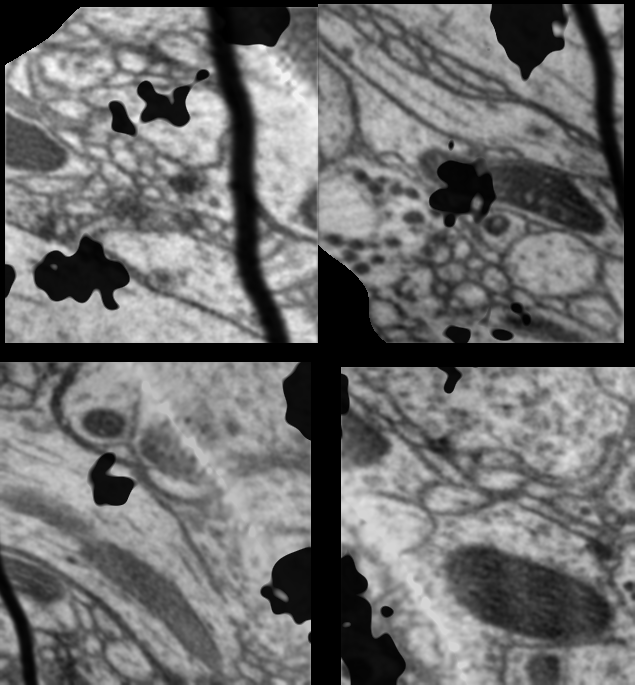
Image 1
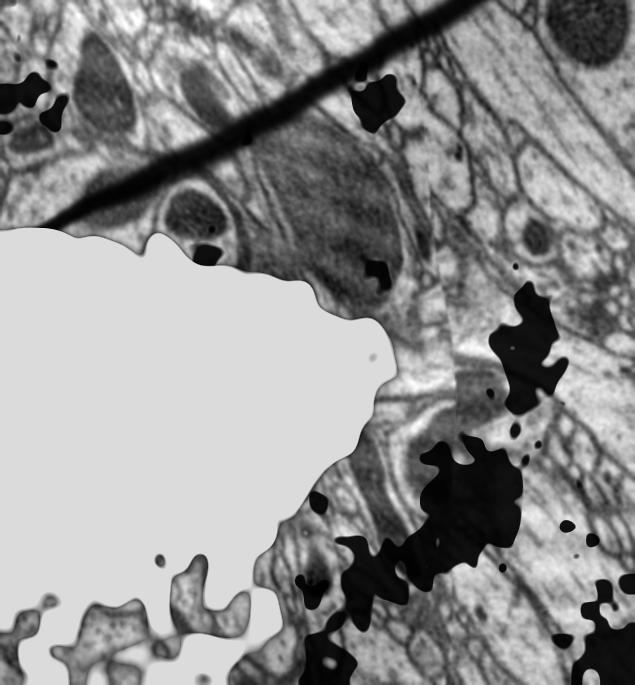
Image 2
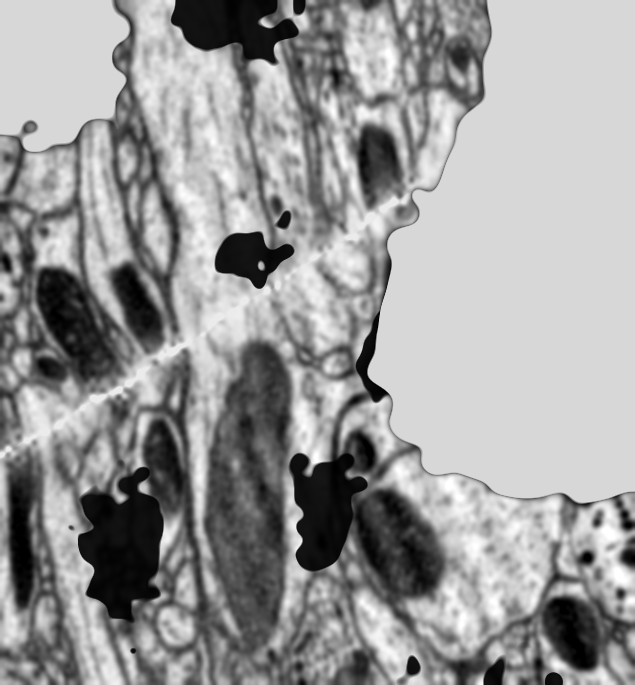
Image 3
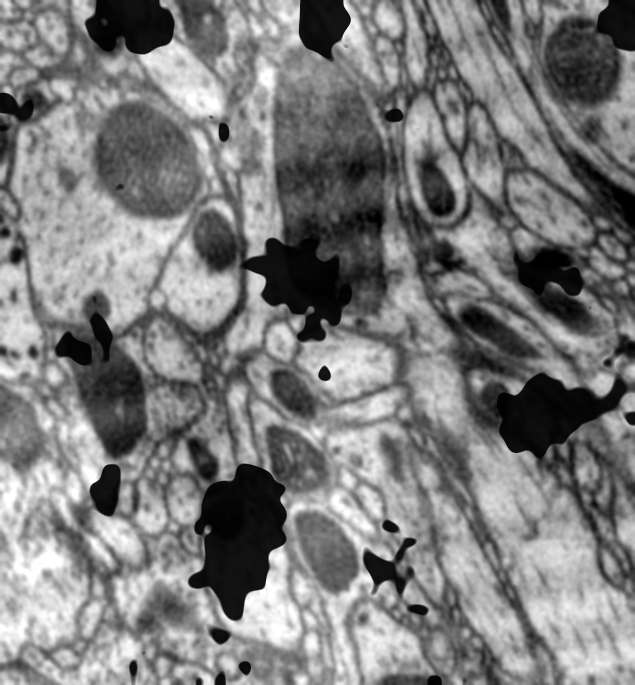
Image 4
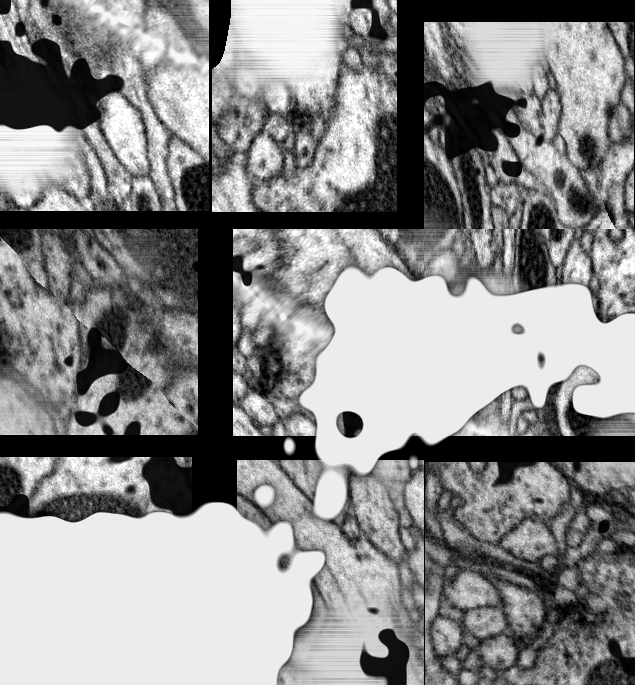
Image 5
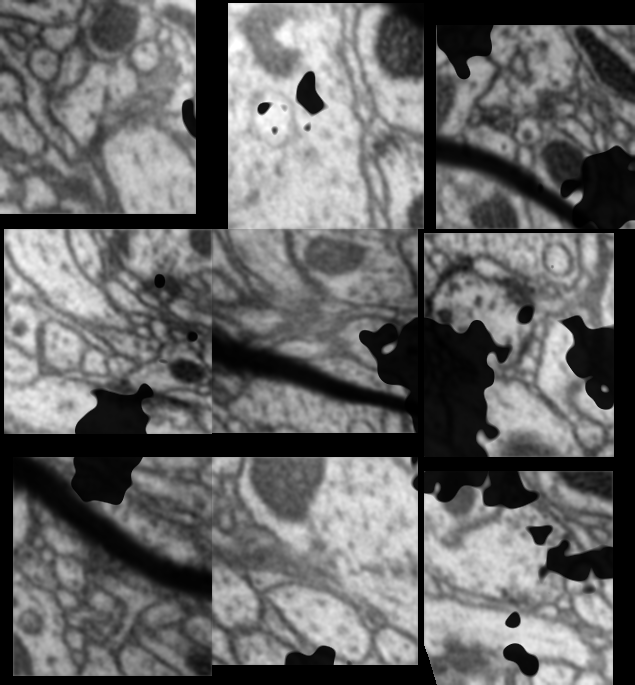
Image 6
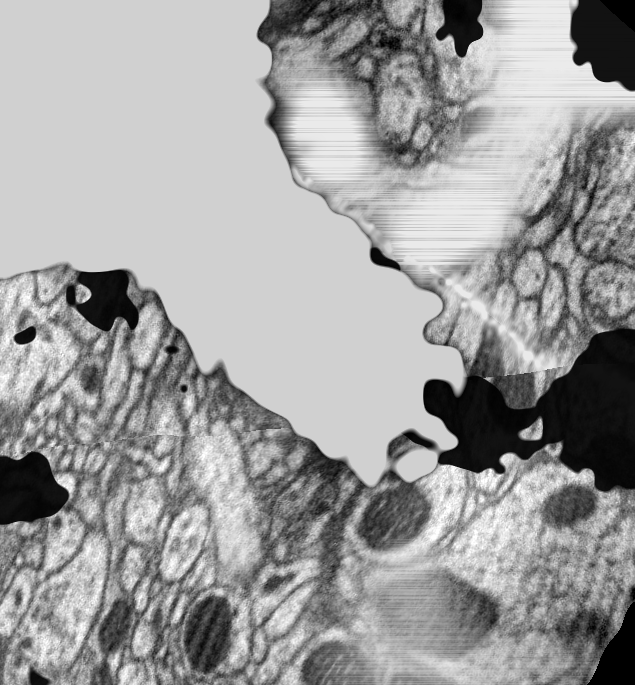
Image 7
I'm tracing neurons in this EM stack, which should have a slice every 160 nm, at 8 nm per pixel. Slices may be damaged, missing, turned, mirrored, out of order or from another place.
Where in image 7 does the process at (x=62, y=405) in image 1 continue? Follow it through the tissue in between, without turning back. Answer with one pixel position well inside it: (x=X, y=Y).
(x=416, y=495)

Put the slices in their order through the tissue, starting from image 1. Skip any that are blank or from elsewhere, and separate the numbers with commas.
1, 3, 4, 2, 5, 7, 6

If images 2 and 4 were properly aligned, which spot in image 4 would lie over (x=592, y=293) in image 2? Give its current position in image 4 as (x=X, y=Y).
(x=596, y=315)

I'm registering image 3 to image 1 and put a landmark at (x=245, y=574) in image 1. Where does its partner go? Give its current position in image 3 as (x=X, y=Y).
(x=337, y=639)

